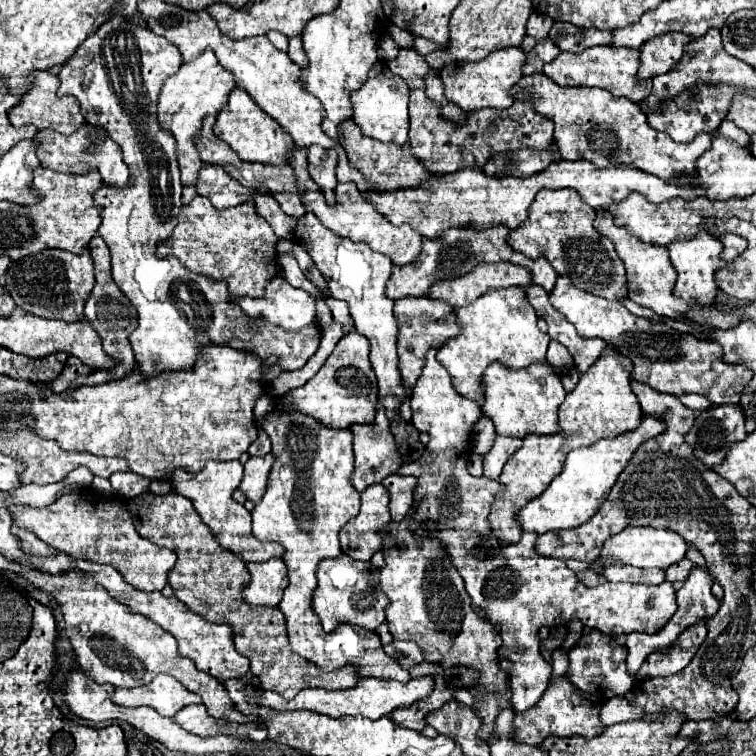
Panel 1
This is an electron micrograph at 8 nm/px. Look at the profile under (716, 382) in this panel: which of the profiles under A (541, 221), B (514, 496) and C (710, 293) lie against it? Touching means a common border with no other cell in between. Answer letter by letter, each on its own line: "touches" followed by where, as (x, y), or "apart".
A: touches (586, 291)
B: touches (626, 358)
C: apart

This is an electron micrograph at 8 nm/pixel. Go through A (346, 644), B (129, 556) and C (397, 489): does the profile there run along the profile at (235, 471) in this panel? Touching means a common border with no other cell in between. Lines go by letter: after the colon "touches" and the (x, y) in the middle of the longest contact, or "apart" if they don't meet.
A: touches (264, 540)
B: apart
C: apart

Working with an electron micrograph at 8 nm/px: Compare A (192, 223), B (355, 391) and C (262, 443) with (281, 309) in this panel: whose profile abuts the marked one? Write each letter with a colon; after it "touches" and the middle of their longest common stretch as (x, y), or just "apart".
A: touches (260, 295)
B: apart
C: apart

